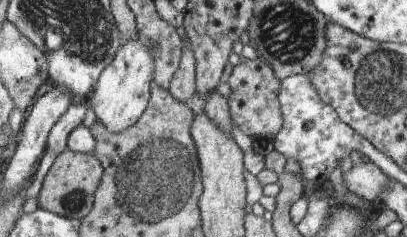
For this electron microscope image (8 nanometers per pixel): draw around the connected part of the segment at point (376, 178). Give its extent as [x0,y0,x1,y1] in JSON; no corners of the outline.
[344,158,390,201]

